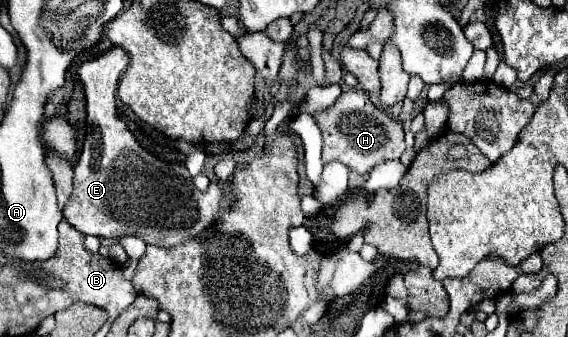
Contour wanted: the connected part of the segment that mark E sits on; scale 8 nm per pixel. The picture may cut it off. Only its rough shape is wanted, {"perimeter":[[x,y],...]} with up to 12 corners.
{"perimeter":[[128,55],[76,67],[86,135],[64,219],[176,247],[232,193],[138,145],[116,113]]}

